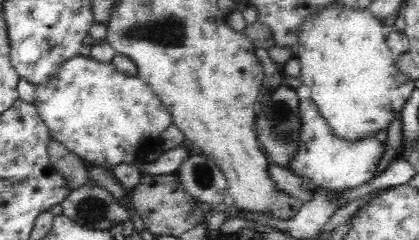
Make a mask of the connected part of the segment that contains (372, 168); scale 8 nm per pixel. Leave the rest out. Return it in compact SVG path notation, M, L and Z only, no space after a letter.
M305 84L297 87L296 94L300 101L300 146L290 163L290 170L301 179L313 179L317 189L323 188L329 192L339 192L357 187L369 181L376 175L381 155L385 153L385 144L376 138L360 139L349 142L337 138L325 118L321 117L317 106L313 104L309 95L309 88Z

